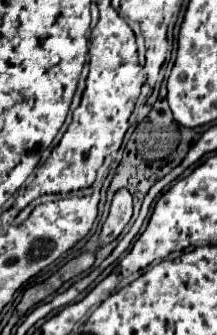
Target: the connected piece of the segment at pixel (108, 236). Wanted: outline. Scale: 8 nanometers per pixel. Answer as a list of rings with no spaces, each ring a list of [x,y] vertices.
[[[118,190],[112,200],[110,214],[102,226],[102,234],[100,234],[102,244],[116,240],[124,230],[124,226],[130,222],[130,218],[132,218],[132,196],[128,190]]]

